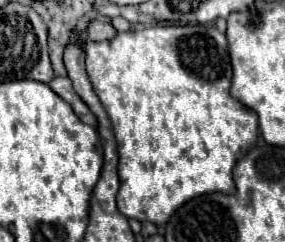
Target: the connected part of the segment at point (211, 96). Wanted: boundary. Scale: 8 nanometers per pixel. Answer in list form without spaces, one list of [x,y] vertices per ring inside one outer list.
[[[152,25],[152,27],[144,27],[144,29],[132,29],[128,33],[118,33],[112,41],[88,41],[84,45],[86,51],[86,73],[92,81],[94,93],[98,95],[100,103],[104,105],[110,123],[112,123],[112,131],[116,137],[116,145],[118,145],[118,179],[120,179],[120,191],[118,191],[118,209],[122,215],[126,215],[128,219],[136,219],[136,221],[152,221],[156,225],[164,225],[170,215],[184,205],[186,201],[204,195],[204,193],[234,193],[236,185],[232,179],[232,169],[234,165],[240,161],[240,157],[244,157],[258,139],[258,117],[254,111],[246,109],[238,99],[234,99],[230,95],[230,81],[232,81],[232,65],[230,65],[230,57],[228,57],[228,43],[226,43],[226,35],[220,33],[216,27],[206,27],[206,25]]]

